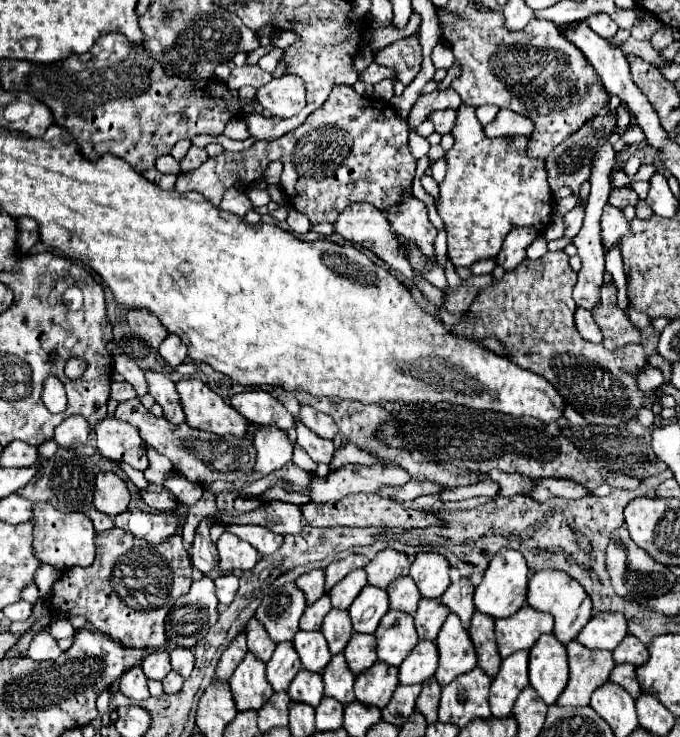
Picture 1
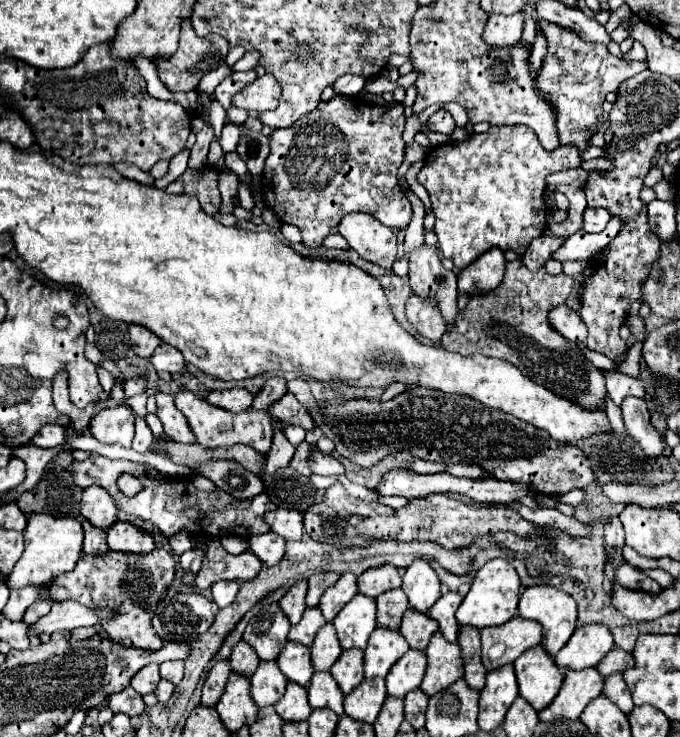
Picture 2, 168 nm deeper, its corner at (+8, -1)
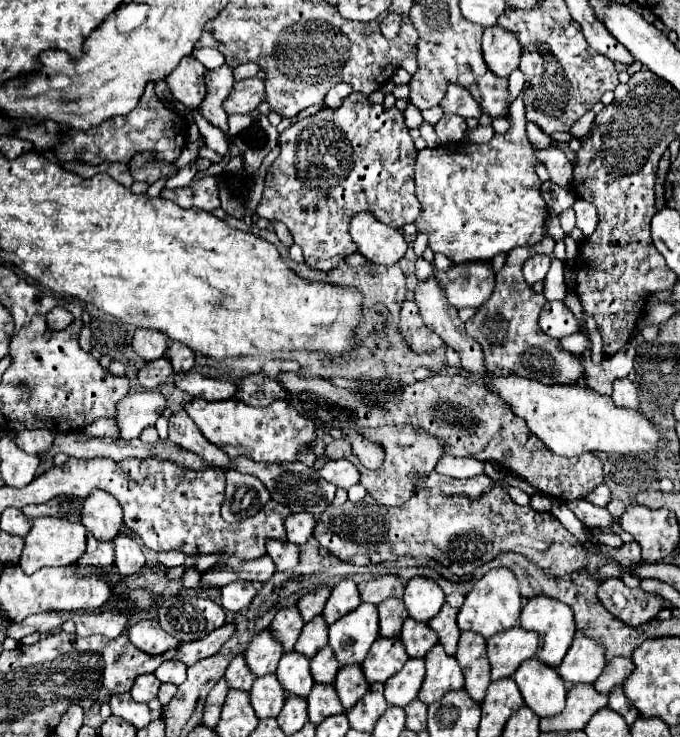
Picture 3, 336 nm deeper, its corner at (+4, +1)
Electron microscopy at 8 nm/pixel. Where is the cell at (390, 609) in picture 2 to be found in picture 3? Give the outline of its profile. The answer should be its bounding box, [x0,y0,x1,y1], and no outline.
[377,598,407,638]

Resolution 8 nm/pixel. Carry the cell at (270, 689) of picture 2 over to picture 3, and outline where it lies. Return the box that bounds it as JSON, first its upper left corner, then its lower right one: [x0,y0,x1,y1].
[249,674,285,718]

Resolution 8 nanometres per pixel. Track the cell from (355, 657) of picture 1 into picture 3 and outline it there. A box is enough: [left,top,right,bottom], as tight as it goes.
[335,664,369,710]

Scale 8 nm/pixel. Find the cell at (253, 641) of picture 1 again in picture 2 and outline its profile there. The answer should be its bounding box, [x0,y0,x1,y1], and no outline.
[229,640,259,678]

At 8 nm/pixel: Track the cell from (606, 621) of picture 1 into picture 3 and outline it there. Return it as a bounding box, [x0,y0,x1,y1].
[557,634,605,684]

